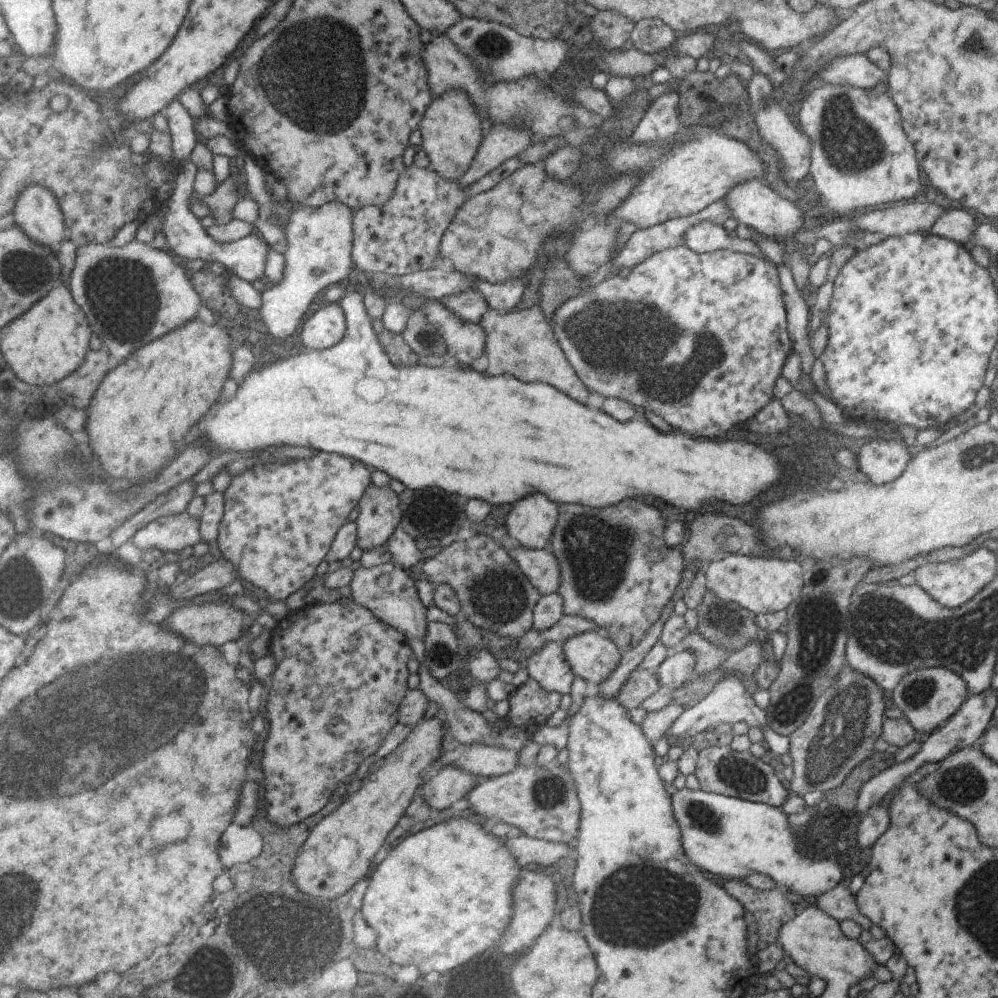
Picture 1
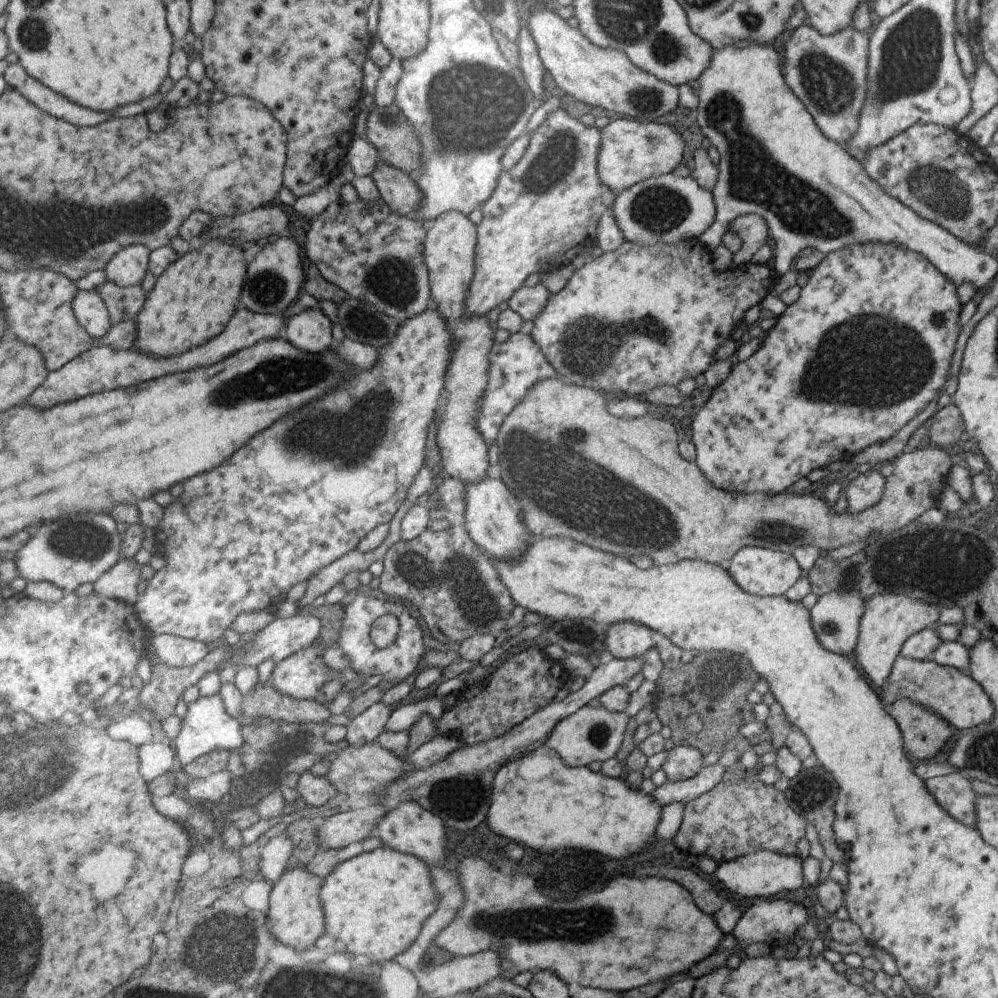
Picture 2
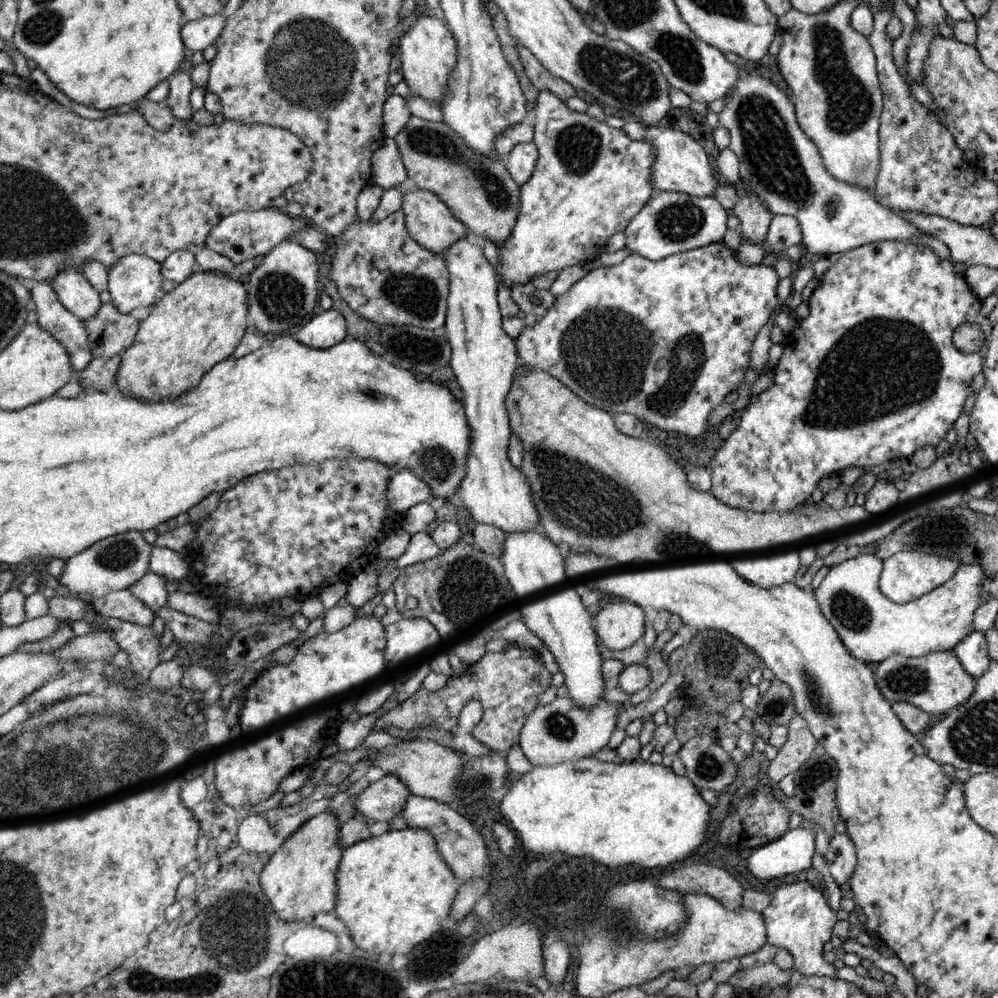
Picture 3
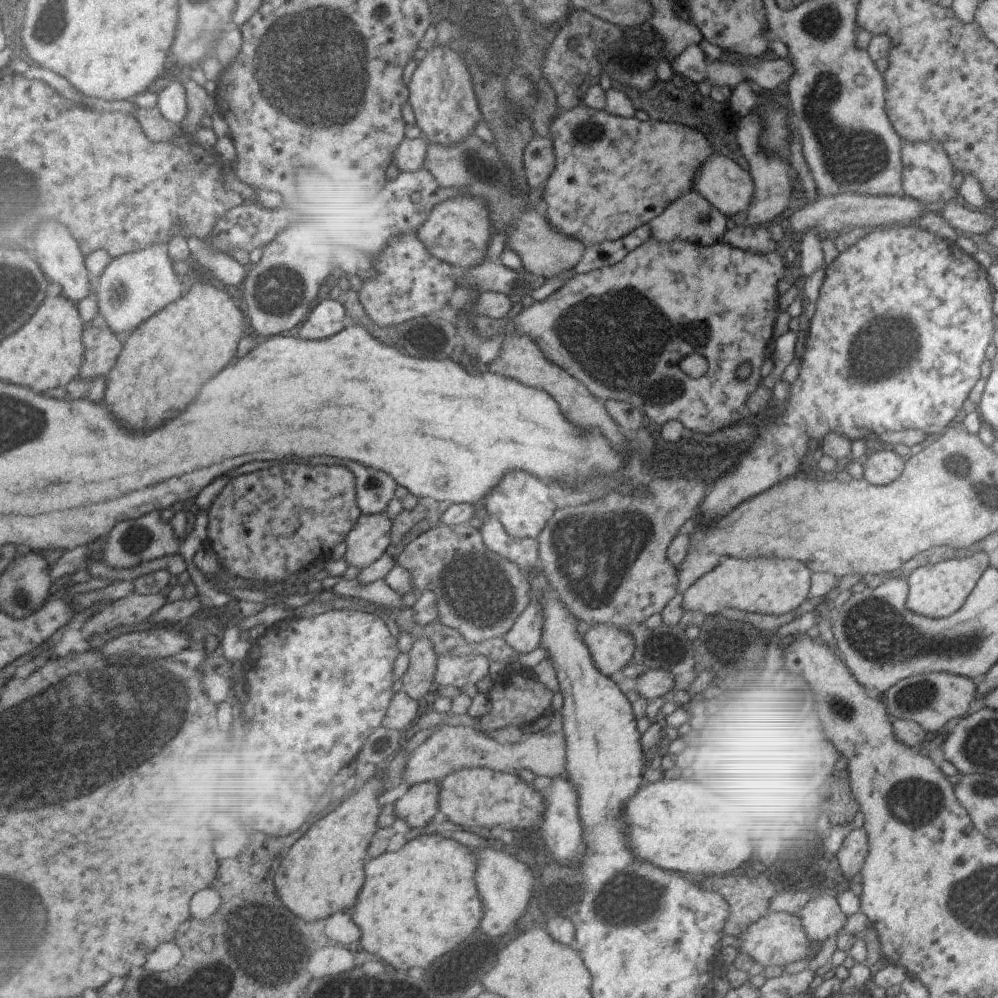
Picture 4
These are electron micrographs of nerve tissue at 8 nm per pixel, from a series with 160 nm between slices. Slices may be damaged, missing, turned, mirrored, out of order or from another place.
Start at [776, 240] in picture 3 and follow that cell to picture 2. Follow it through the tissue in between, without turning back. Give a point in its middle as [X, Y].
[755, 232]

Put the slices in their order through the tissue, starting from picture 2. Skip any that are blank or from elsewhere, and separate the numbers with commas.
2, 3, 4, 1

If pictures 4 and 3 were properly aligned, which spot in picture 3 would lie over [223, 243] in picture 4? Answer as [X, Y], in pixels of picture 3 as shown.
[225, 248]

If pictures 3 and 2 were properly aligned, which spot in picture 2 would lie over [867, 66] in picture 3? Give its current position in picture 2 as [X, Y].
[864, 59]

